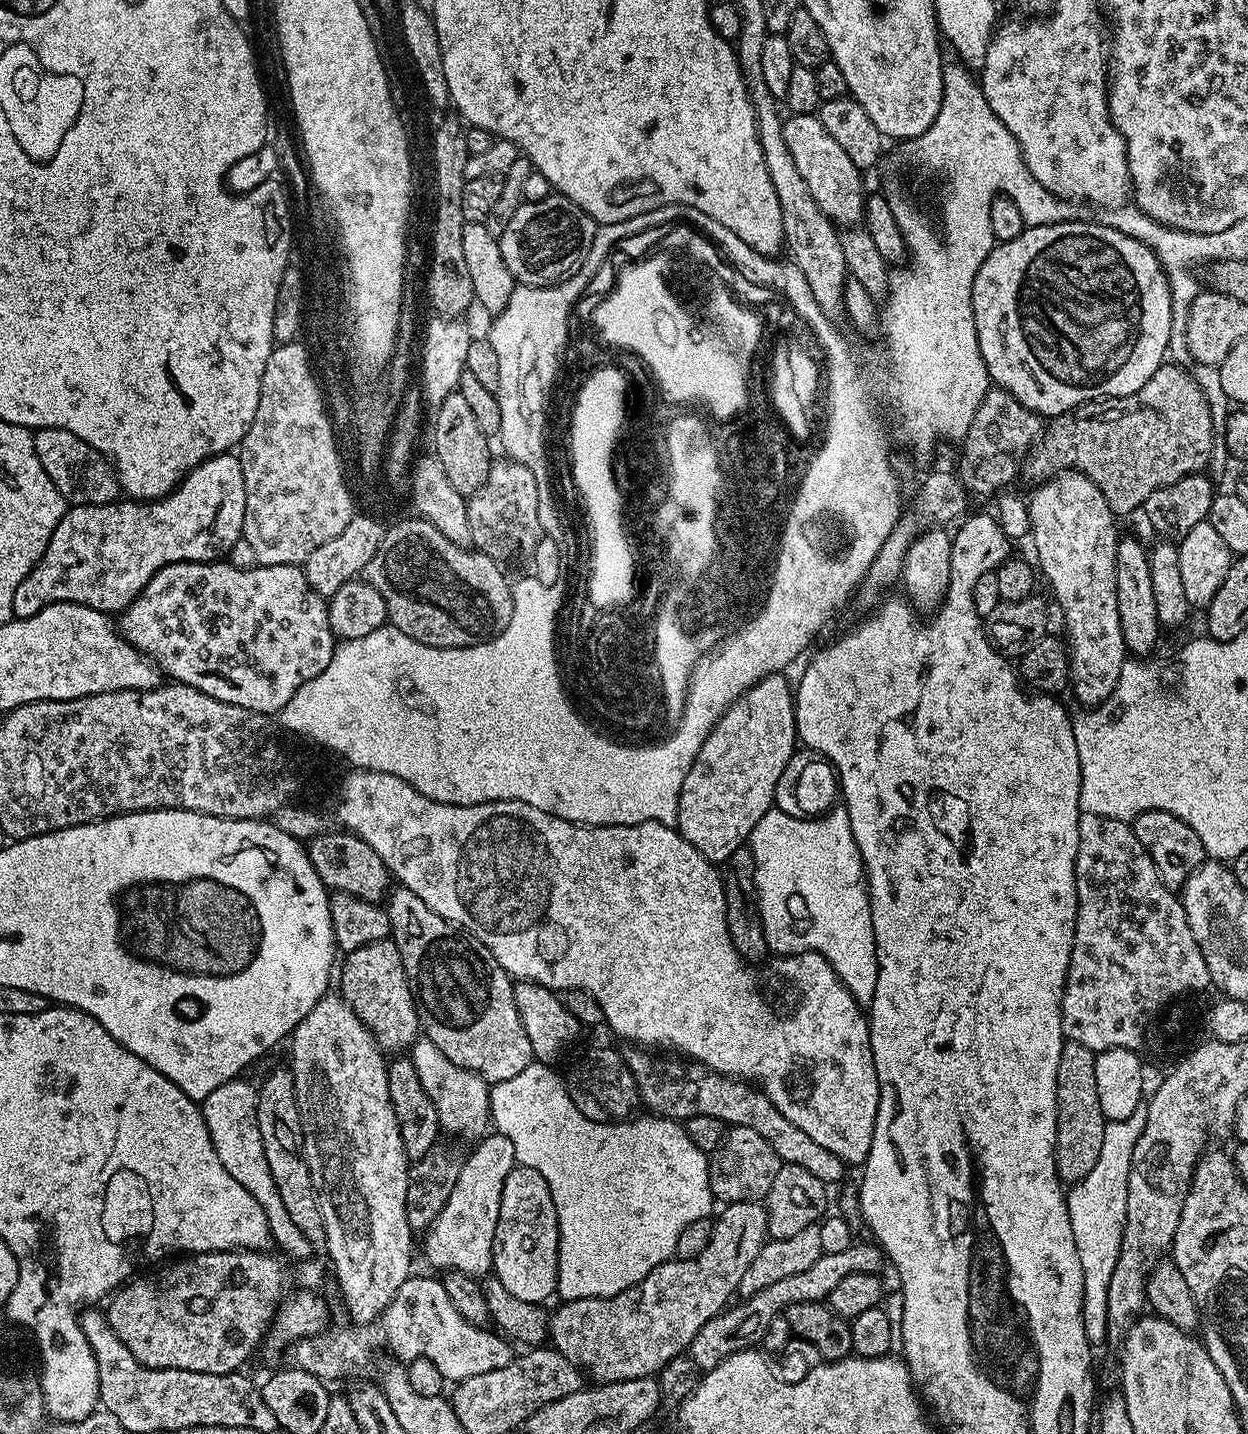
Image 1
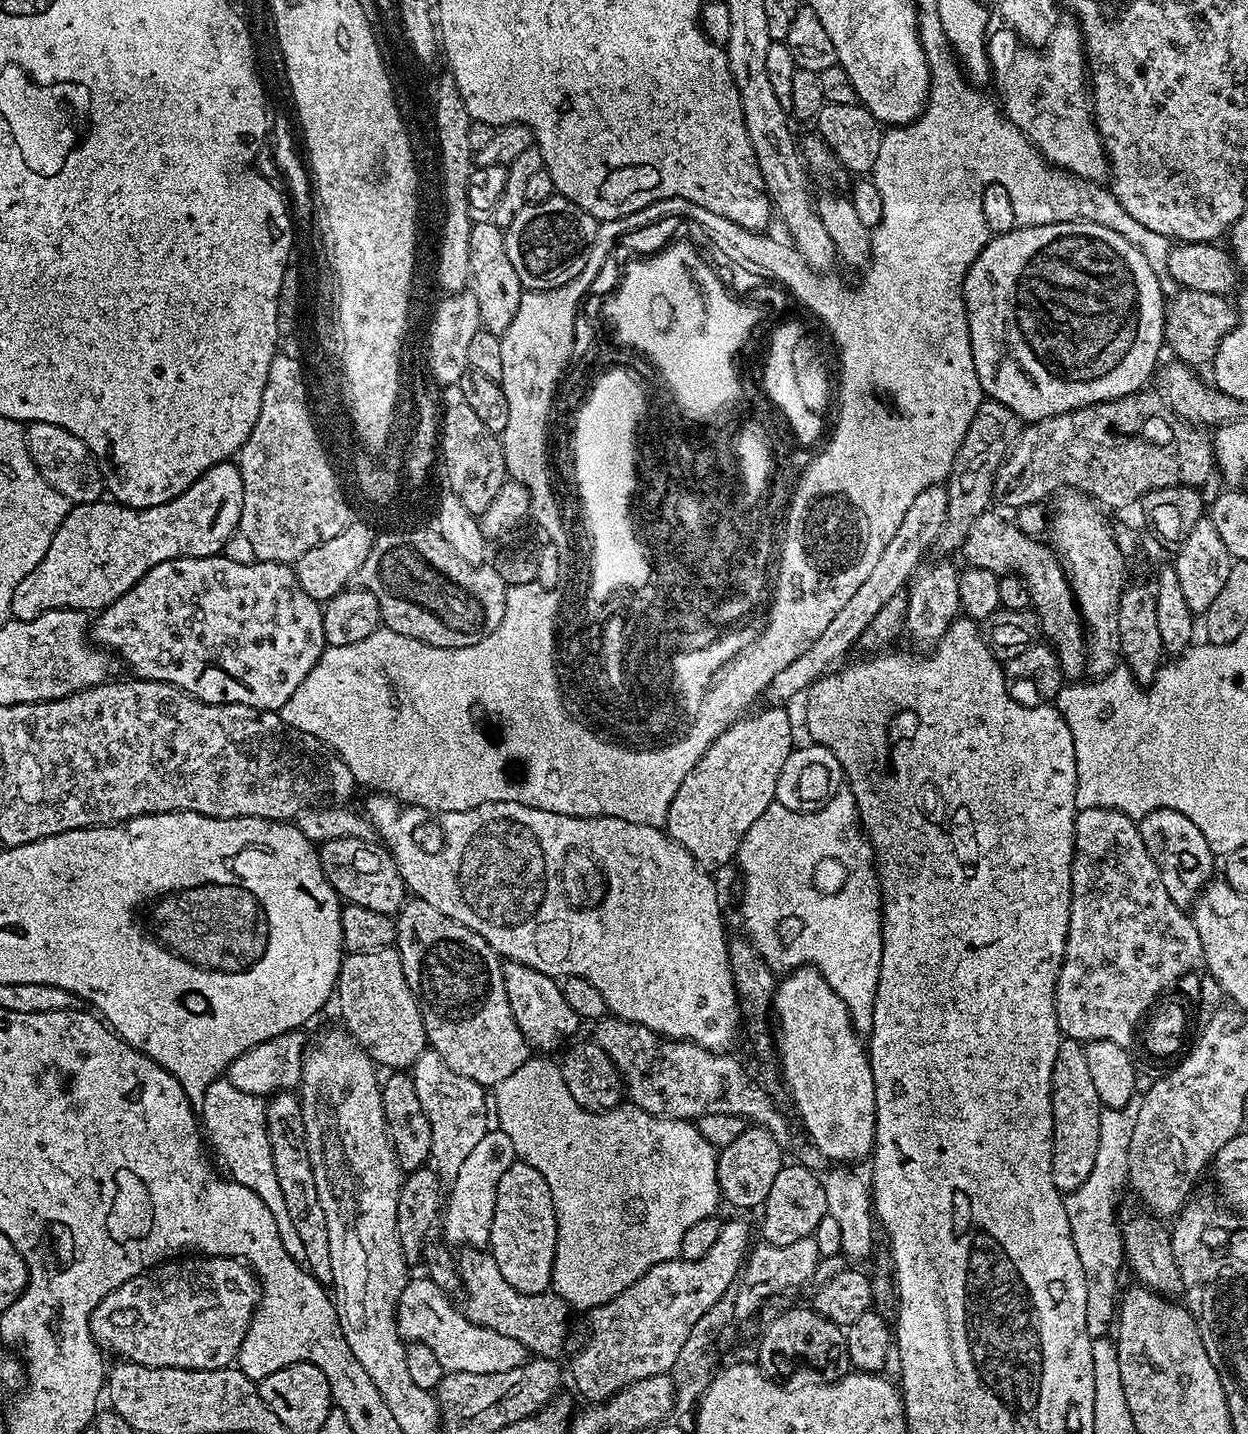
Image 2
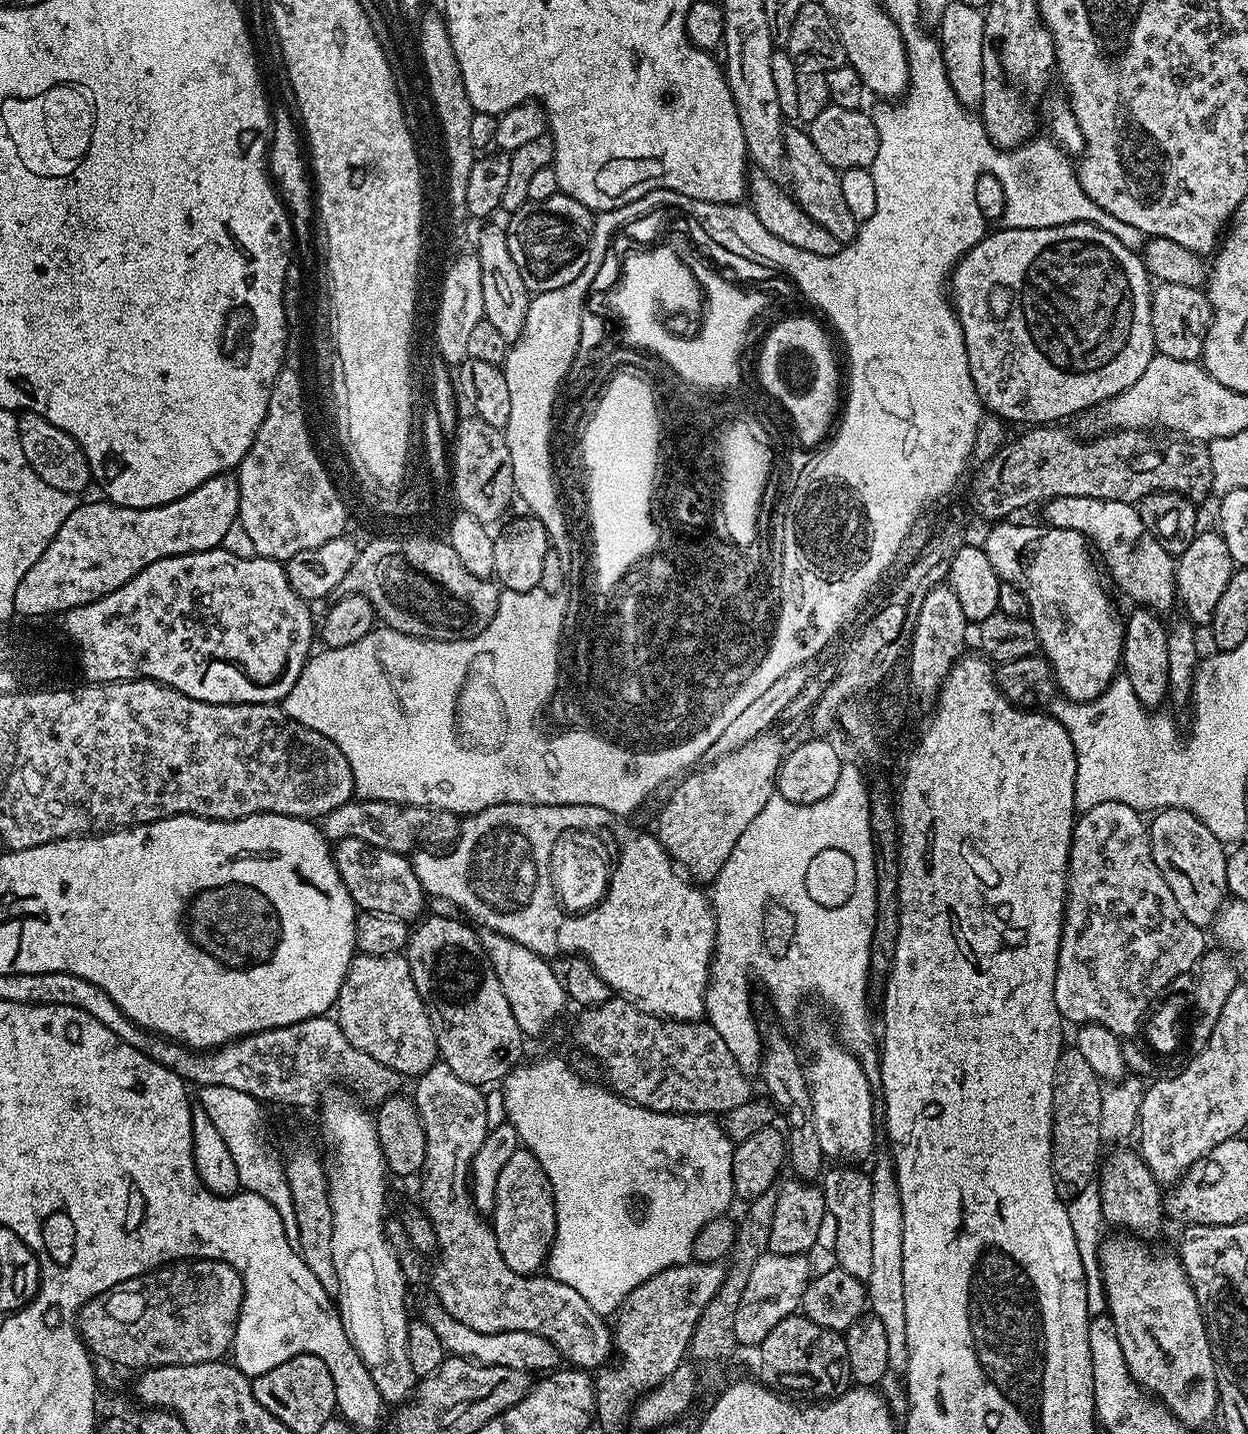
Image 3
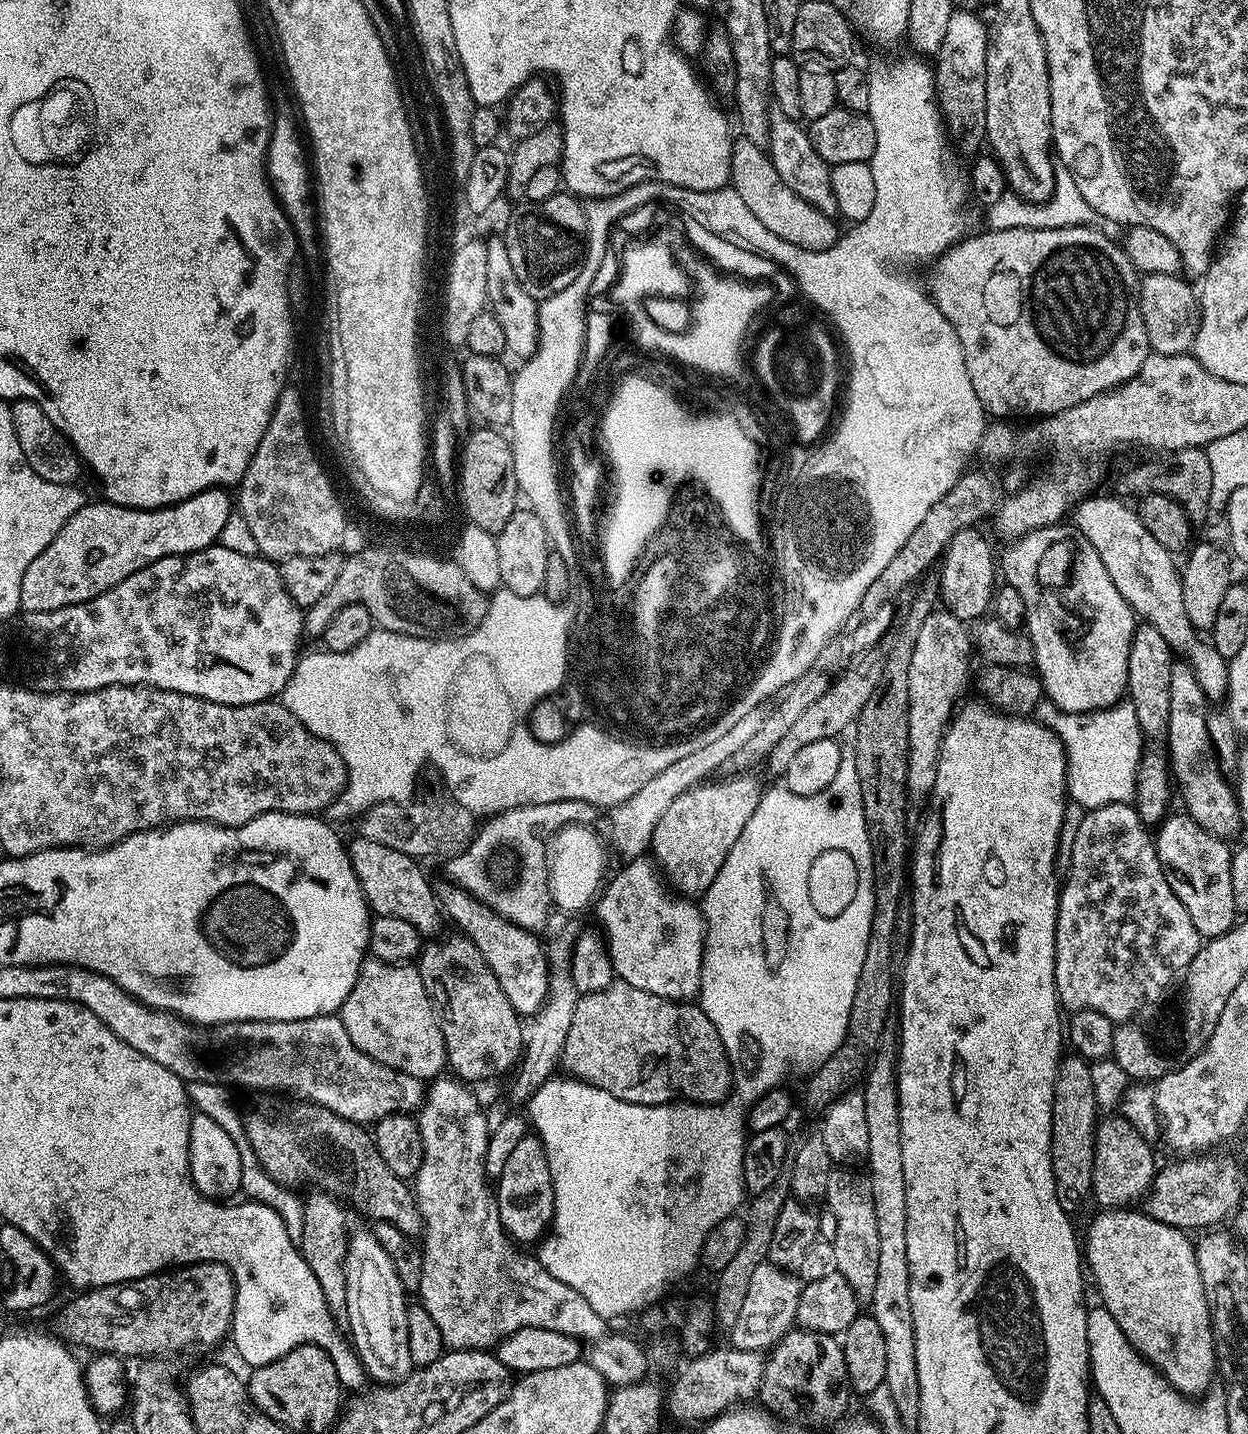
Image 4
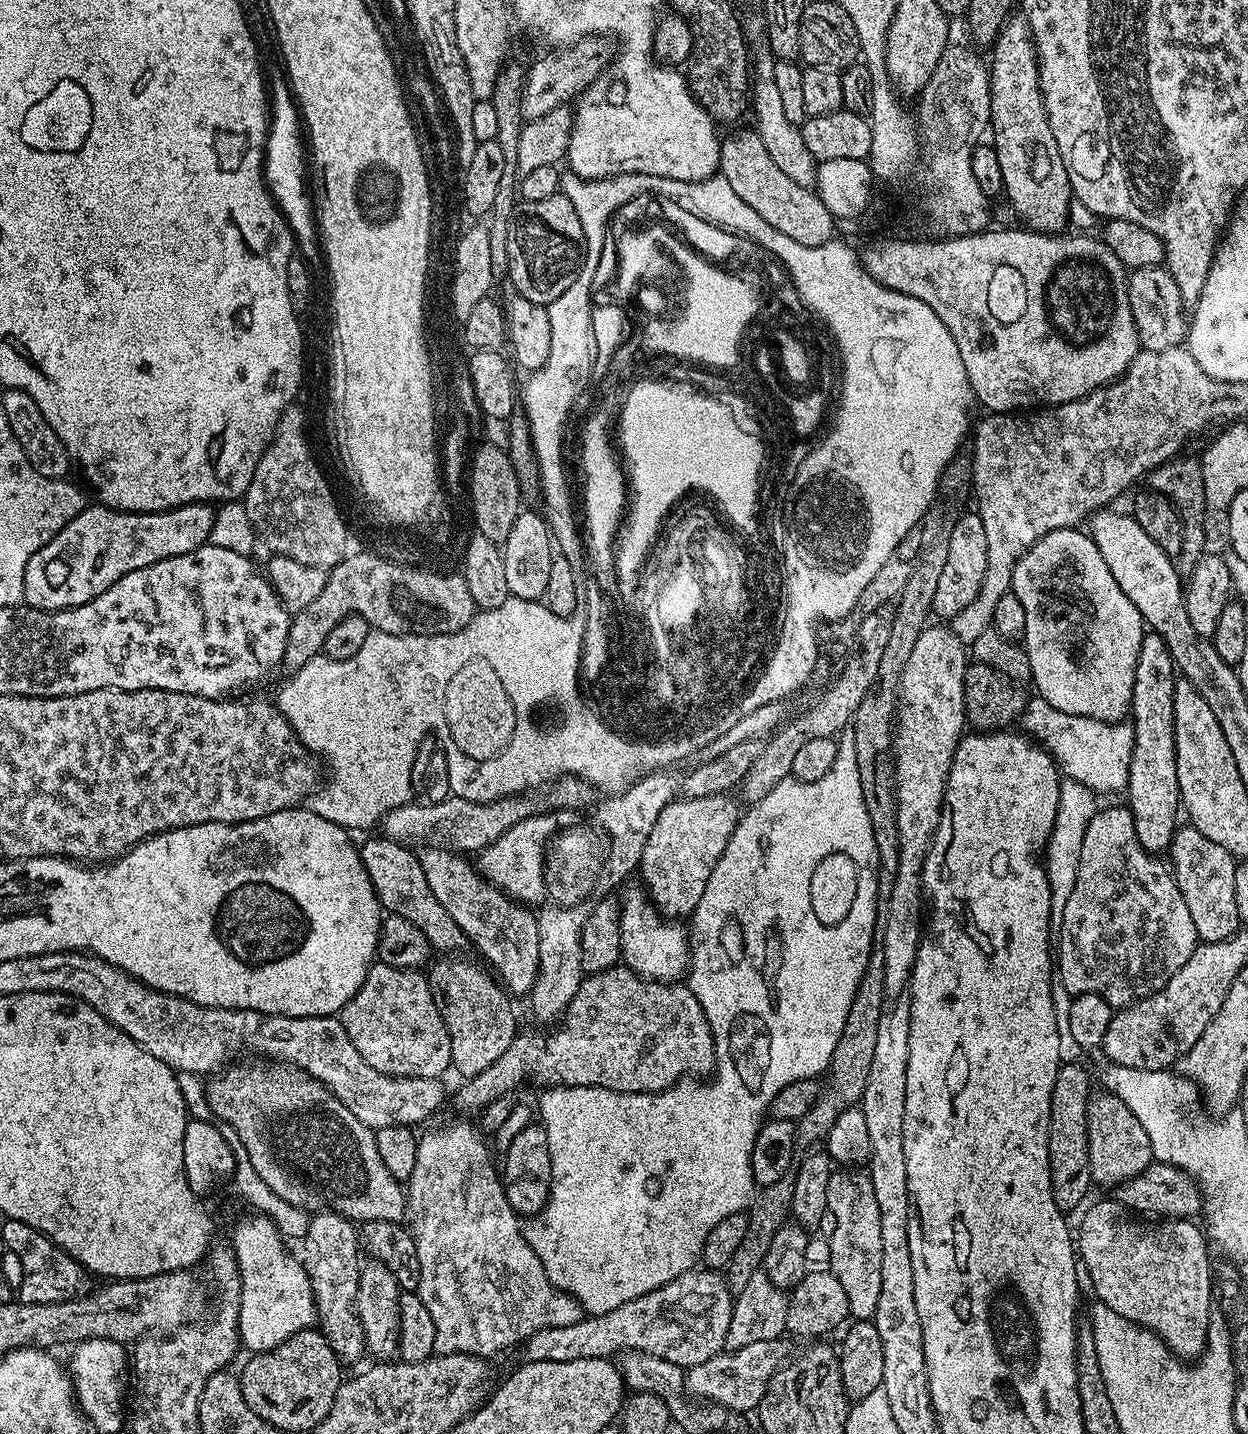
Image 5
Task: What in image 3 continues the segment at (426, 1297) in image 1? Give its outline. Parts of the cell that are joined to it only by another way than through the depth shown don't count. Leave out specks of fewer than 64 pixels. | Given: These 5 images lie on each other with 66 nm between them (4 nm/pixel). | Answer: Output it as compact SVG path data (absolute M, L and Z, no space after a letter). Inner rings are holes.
M428 1298L428 1301L425 1302L422 1318L428 1323L430 1330L434 1330L434 1334L438 1334L445 1353L463 1356L464 1359L475 1360L478 1364L510 1366L510 1370L522 1370L529 1374L547 1374L553 1371L562 1360L558 1349L538 1334L526 1330L510 1330L494 1334L479 1332L455 1320L434 1298Z

